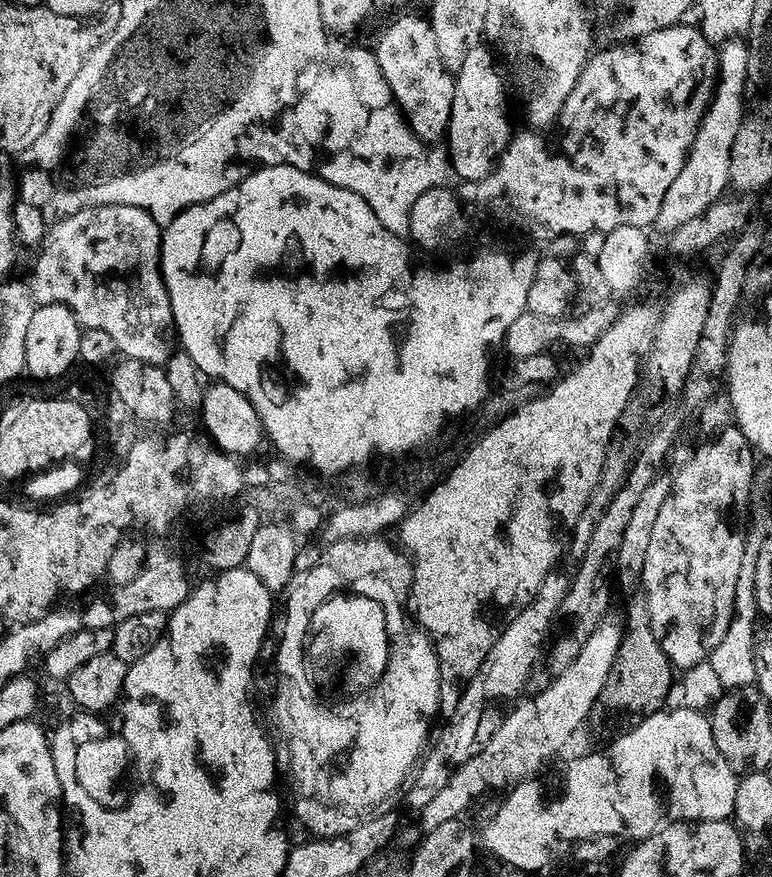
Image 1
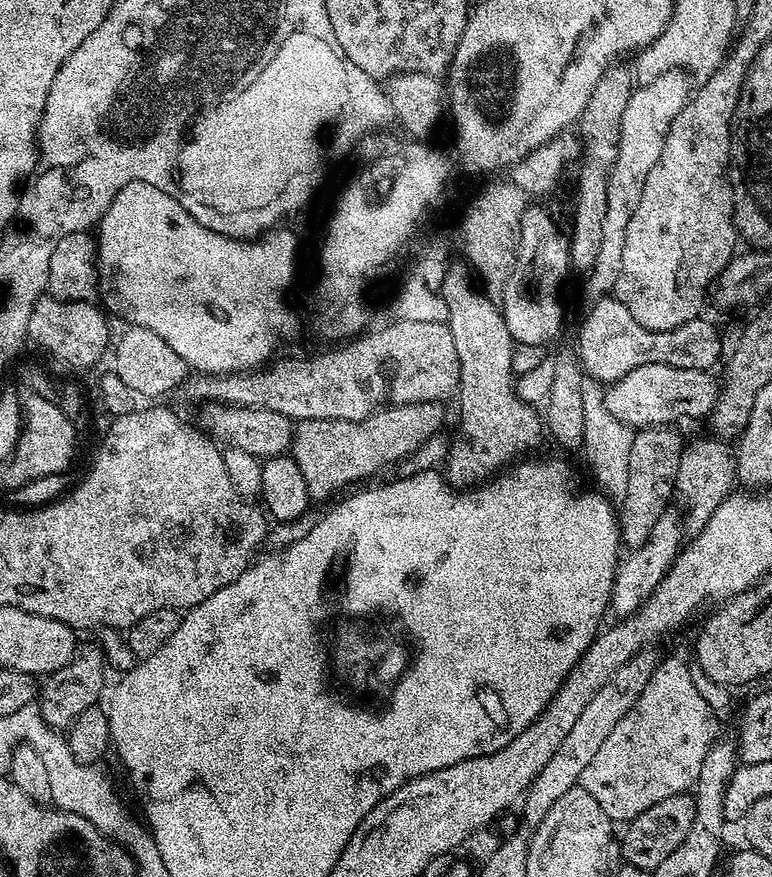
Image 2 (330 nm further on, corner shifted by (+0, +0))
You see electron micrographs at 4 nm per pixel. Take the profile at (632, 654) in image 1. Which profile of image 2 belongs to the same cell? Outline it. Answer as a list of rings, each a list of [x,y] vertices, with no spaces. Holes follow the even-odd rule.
[[[672,426],[639,429],[632,437],[630,468],[626,474],[626,494],[618,502],[618,531],[625,549],[640,548],[650,538],[654,522],[665,511],[664,499],[674,492],[676,471],[686,444]]]

